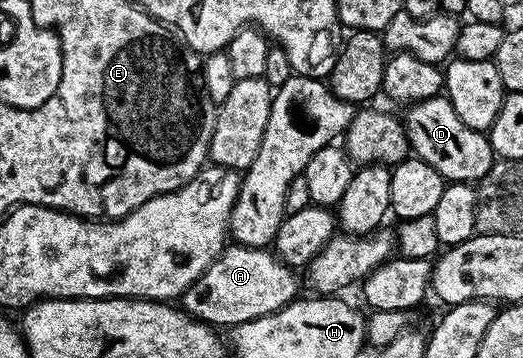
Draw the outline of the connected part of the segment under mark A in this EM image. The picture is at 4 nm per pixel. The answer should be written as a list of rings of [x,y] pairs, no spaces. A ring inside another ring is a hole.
[[[225,246],[224,252],[182,296],[182,307],[193,319],[213,328],[231,329],[258,317],[273,315],[297,298],[297,272],[287,267],[271,250],[262,247]]]

